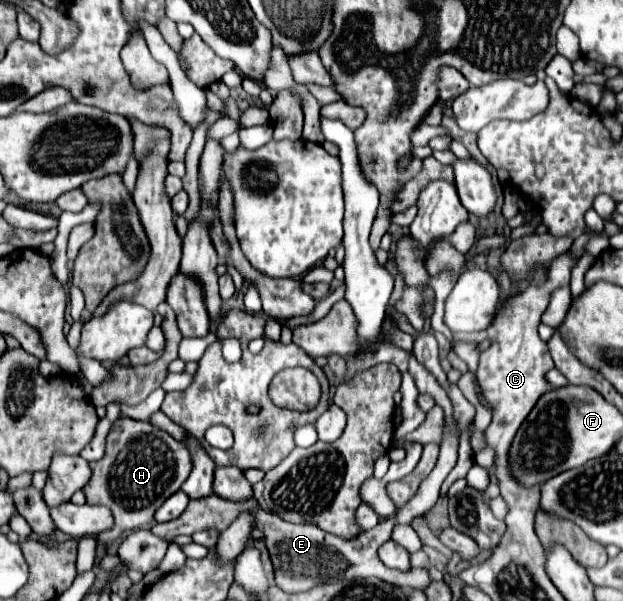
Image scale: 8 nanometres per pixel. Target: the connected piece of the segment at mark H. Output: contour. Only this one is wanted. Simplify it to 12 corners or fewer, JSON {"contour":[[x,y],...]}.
{"contour":[[118,418],[82,488],[108,546],[152,524],[192,460],[150,422]]}

